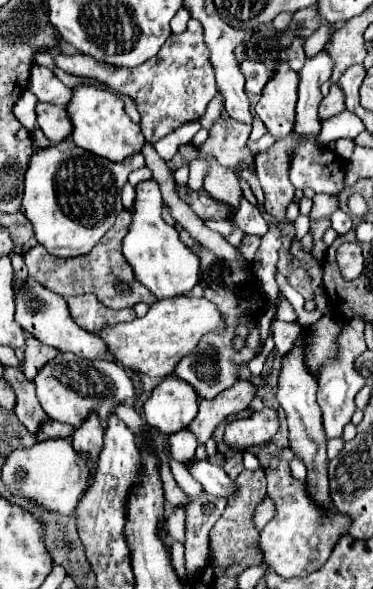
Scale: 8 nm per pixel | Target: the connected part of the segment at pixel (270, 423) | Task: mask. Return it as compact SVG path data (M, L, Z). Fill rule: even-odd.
M262 408L250 418L228 422L224 444L244 454L252 446L264 446L266 442L270 442L278 430L278 424L278 412L274 408Z

